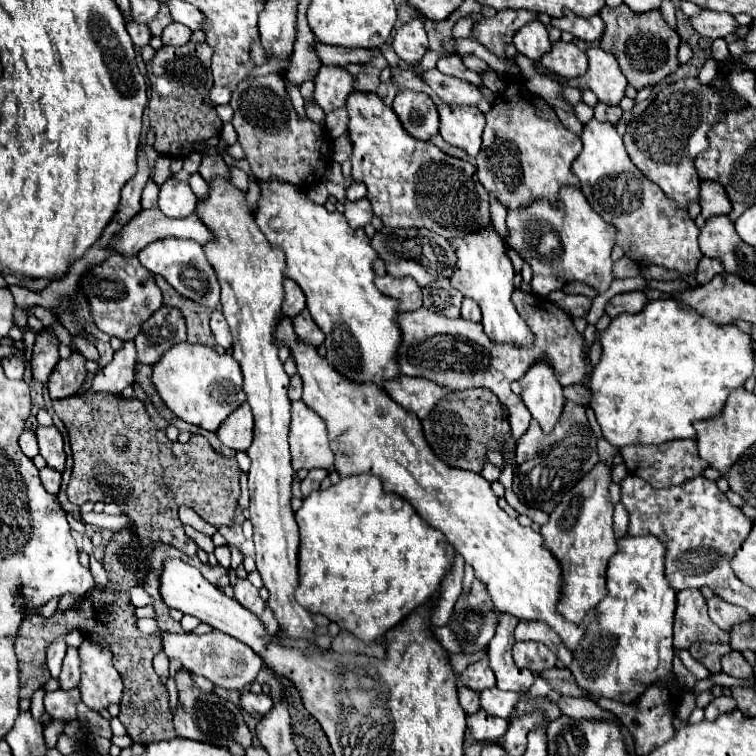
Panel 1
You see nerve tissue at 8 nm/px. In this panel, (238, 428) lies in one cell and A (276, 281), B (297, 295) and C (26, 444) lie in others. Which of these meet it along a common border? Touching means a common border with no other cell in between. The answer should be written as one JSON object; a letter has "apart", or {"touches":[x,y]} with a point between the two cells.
{"A":{"touches":[253,424]},"B":"apart","C":"apart"}

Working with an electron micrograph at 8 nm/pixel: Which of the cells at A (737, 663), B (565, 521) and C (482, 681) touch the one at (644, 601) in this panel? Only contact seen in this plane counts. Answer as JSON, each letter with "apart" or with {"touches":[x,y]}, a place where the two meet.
{"A":"apart","B":{"touches":[605,575]},"C":"apart"}

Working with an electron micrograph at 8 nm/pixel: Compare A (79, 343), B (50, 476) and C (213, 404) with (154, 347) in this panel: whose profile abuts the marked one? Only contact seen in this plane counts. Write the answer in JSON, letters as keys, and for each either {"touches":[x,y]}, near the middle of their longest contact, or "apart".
{"A":"apart","B":"apart","C":{"touches":[167,350]}}

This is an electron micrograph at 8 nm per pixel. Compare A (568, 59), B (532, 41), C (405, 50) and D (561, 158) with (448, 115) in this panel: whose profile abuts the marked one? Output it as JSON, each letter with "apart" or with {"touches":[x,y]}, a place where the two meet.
{"A":"apart","B":"apart","C":"apart","D":{"touches":[481,136]}}

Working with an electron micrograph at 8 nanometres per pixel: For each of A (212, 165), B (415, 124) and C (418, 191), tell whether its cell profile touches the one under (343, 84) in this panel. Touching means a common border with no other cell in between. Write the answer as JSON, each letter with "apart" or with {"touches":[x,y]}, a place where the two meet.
{"A":"apart","B":"apart","C":{"touches":[346,97]}}

